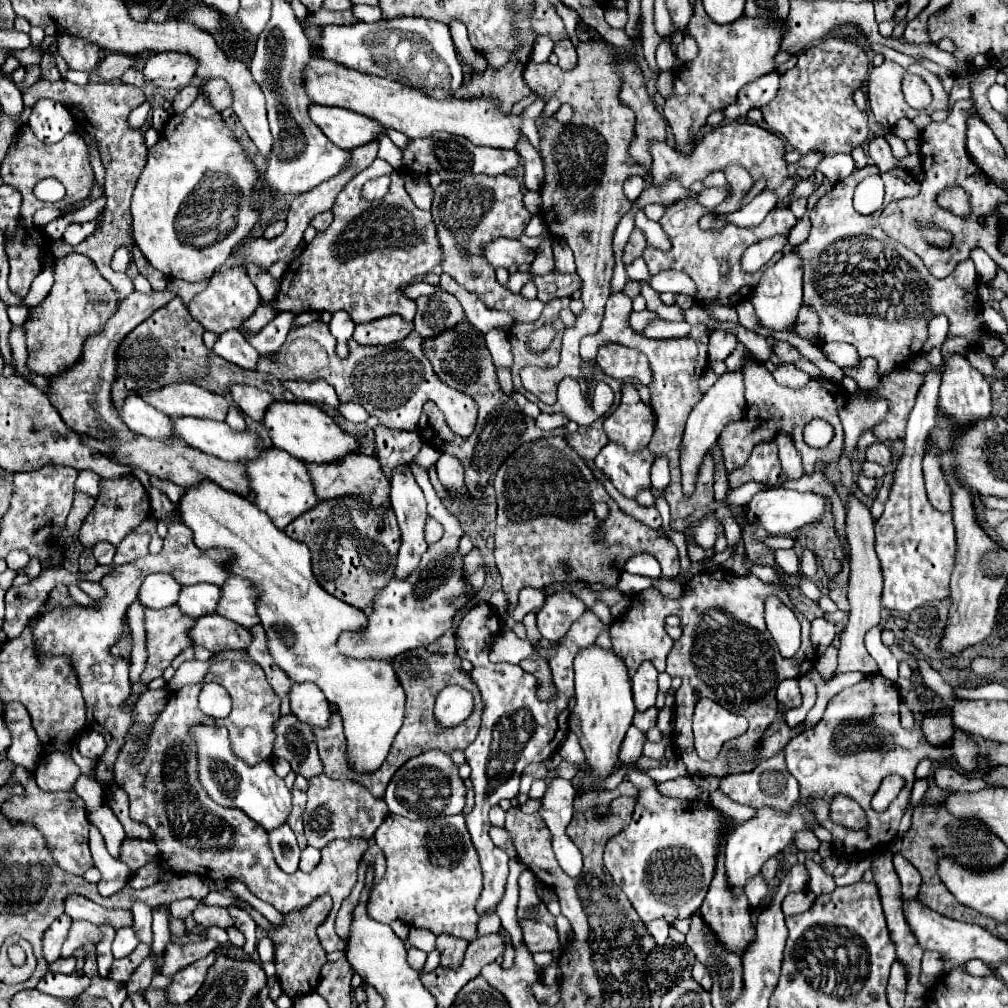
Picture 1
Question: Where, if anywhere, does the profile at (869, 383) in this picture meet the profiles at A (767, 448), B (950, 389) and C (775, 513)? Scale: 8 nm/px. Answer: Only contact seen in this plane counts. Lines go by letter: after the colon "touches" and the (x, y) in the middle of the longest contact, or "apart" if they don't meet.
A: apart
B: apart
C: apart

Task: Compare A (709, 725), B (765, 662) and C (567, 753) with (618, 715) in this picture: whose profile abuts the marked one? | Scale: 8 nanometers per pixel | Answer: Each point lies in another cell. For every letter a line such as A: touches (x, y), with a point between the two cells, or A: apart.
A: apart
B: touches (623, 661)
C: touches (579, 743)

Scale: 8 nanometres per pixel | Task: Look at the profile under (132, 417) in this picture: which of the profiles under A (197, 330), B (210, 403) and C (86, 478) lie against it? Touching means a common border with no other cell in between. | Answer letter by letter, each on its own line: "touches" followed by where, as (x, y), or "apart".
A: touches (125, 398)
B: touches (152, 406)
C: apart

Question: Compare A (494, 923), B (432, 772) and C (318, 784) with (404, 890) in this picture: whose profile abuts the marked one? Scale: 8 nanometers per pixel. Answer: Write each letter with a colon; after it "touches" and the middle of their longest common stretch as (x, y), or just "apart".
A: touches (477, 927)
B: touches (412, 819)
C: touches (380, 824)

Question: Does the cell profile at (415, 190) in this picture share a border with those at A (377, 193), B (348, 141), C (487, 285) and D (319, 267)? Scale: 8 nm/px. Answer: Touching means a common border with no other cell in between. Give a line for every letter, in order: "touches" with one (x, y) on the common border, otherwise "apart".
A: apart
B: apart
C: touches (432, 200)
D: touches (410, 197)

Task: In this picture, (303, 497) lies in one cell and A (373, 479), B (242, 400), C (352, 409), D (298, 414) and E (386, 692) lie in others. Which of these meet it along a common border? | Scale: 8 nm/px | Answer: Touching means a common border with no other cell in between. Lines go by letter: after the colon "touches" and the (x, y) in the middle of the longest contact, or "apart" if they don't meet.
A: touches (312, 482)
B: apart
C: apart
D: touches (287, 452)
E: touches (267, 514)

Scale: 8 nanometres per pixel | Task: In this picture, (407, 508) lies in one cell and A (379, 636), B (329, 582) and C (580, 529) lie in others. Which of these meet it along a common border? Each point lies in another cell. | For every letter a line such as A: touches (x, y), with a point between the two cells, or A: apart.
A: touches (420, 488)
B: touches (400, 537)
C: apart

